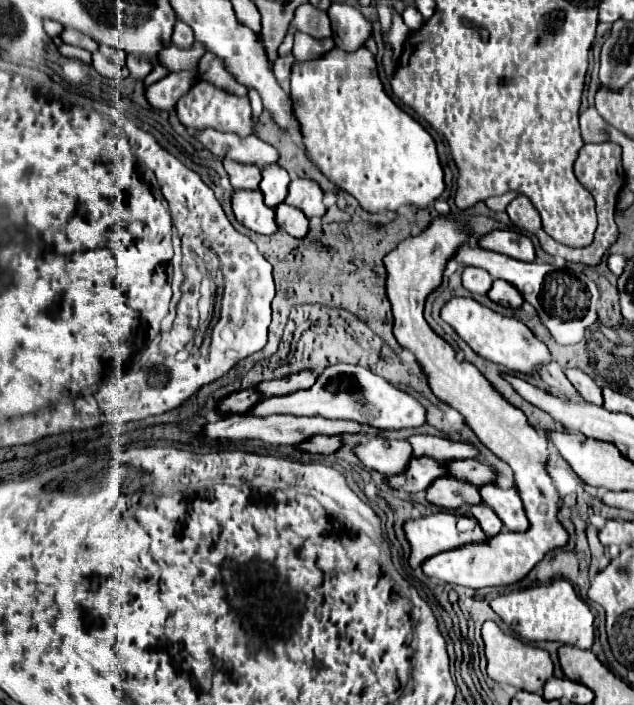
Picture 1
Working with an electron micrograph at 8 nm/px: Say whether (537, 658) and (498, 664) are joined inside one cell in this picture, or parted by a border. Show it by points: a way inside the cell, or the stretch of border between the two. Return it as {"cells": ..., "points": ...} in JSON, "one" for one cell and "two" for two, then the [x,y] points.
{"cells":"one","points":[[521,663]]}

